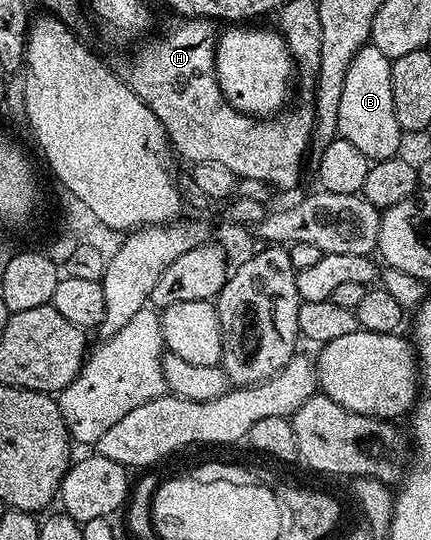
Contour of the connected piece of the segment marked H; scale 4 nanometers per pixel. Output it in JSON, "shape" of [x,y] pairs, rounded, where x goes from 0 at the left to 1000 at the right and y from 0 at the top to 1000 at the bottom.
{"shape":[[[415,31],[399,50],[381,54],[371,65],[353,63],[329,74],[323,96],[306,106],[295,126],[281,131],[283,144],[355,202],[374,224],[404,285],[436,294],[450,306],[466,298],[497,298],[522,306],[555,331],[585,331],[624,339],[640,350],[684,346],[703,324],[703,293],[715,293],[722,278],[722,248],[731,239],[729,196],[694,198],[687,206],[659,202],[626,217],[573,213],[548,206],[517,178],[499,141],[499,81],[503,78],[501,44],[485,35],[439,35]]]}

